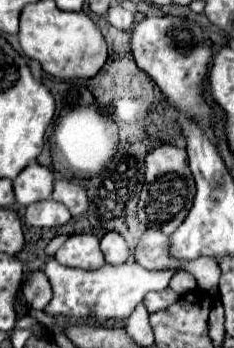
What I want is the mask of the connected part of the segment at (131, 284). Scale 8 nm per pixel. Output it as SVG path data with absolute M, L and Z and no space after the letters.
M49 259L45 265L45 275L51 281L53 287L53 299L45 307L47 315L69 315L77 319L93 319L95 325L107 327L115 321L125 321L137 303L143 301L147 291L161 291L169 285L171 273L155 273L147 271L137 263L125 263L125 265L105 265L95 271L83 271L83 269L71 269L59 265L55 259Z

